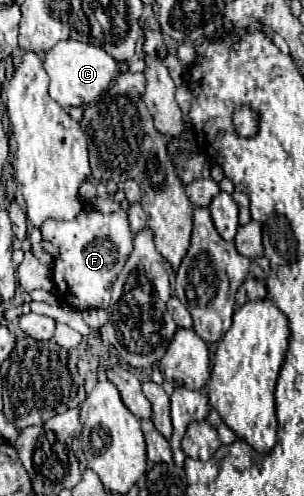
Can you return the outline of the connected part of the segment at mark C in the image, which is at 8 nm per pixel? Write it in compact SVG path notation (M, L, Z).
M63 40L45 56L45 72L49 74L49 96L63 108L83 106L101 96L107 86L119 76L119 64L103 48L75 40Z

